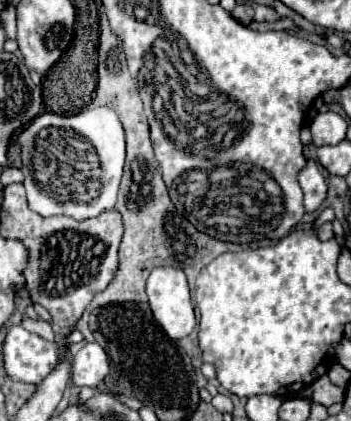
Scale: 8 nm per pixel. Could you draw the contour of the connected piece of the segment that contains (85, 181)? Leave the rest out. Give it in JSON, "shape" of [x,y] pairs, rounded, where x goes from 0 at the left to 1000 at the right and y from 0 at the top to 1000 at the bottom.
{"shape":[[[299,252],[242,254],[214,276],[111,271],[48,323],[83,494],[117,513],[254,523],[322,499],[353,409],[356,314],[333,271]]]}

